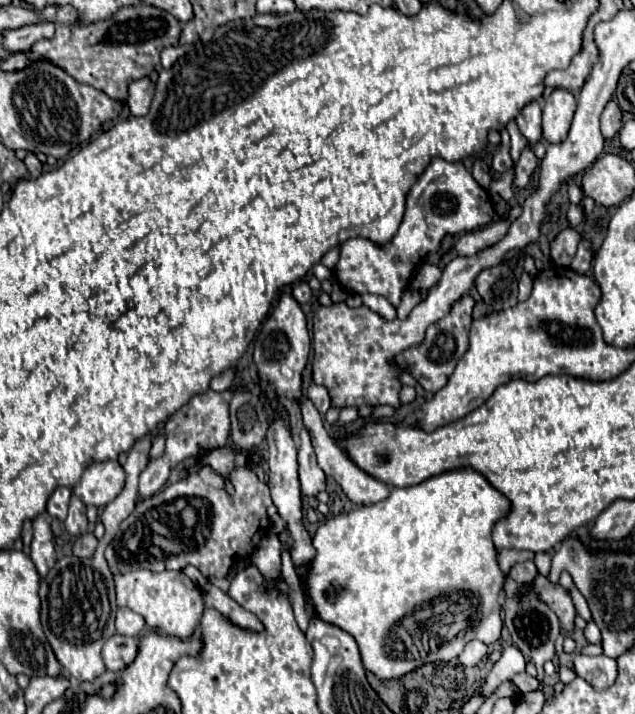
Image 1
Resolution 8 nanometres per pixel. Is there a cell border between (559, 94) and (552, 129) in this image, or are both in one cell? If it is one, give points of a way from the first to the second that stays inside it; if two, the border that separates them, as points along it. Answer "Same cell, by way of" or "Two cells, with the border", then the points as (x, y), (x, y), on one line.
Same cell, by way of (559, 120)

